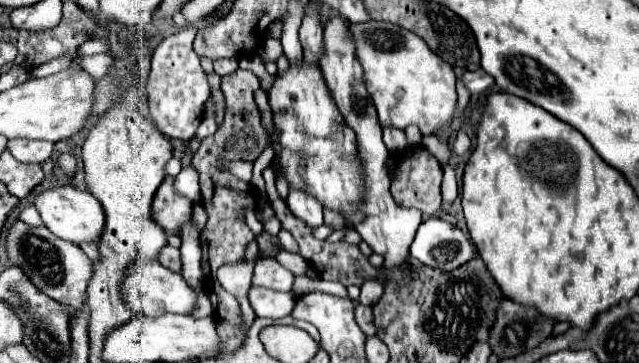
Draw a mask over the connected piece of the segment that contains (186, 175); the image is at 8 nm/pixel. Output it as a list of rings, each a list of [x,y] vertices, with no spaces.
[[[191,167],[183,169],[183,171],[175,177],[173,187],[175,187],[177,193],[185,195],[185,197],[187,197],[189,201],[193,201],[193,203],[197,203],[197,201],[201,199],[201,195],[199,195],[199,181],[197,181],[197,175],[191,173]]]

